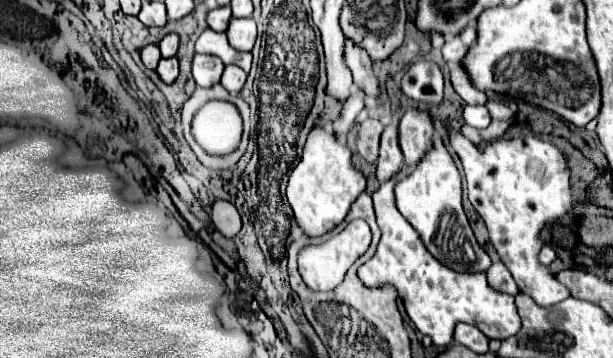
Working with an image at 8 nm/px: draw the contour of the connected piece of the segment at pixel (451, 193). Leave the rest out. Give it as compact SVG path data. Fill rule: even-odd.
M440 139L434 141L434 147L426 153L424 161L420 161L408 177L396 183L396 207L420 233L426 249L446 267L458 273L486 273L492 265L488 253L476 243L468 225L462 209L460 173Z

